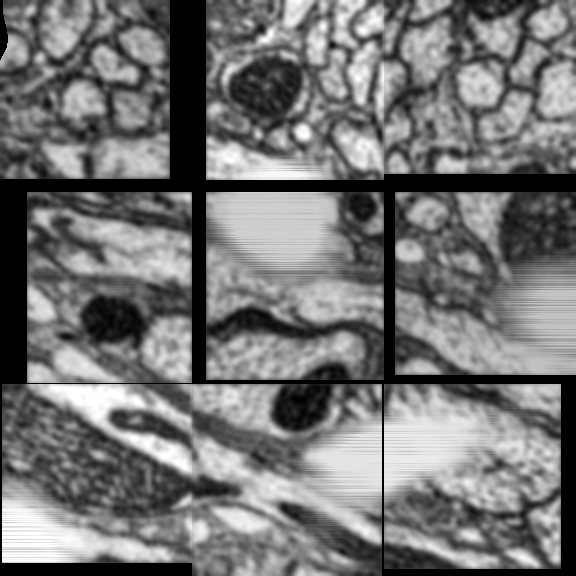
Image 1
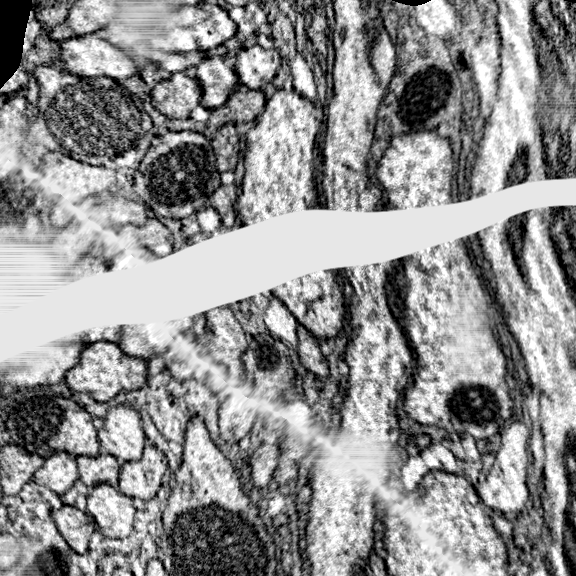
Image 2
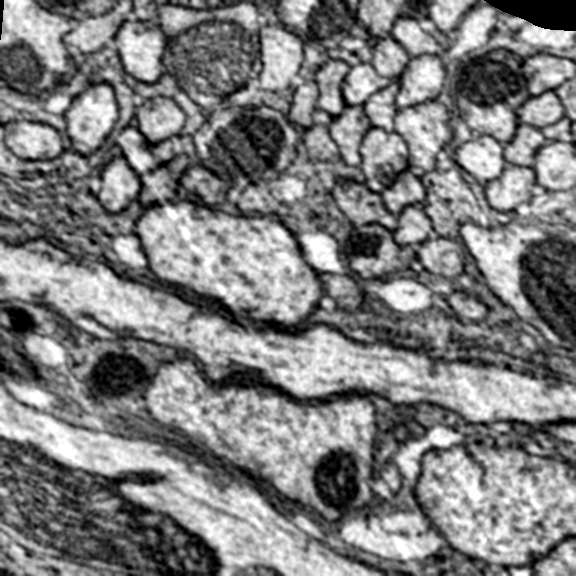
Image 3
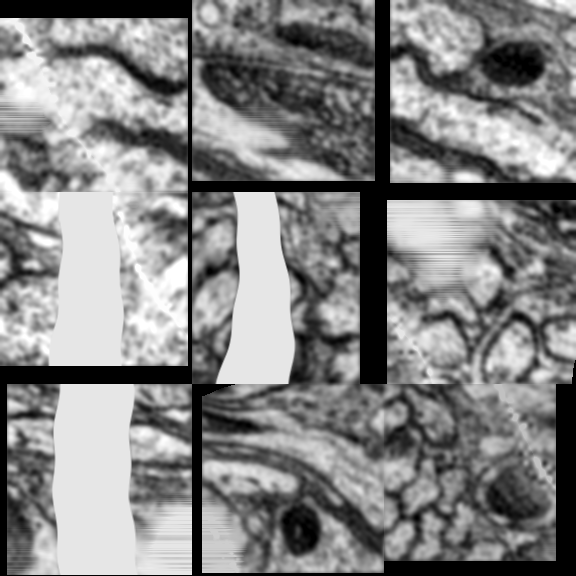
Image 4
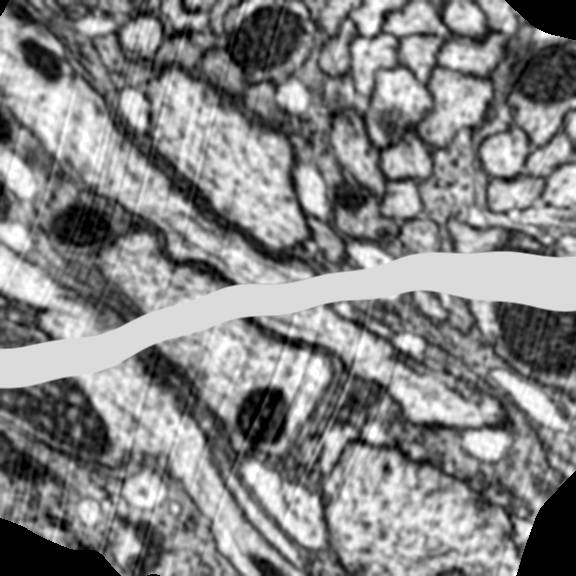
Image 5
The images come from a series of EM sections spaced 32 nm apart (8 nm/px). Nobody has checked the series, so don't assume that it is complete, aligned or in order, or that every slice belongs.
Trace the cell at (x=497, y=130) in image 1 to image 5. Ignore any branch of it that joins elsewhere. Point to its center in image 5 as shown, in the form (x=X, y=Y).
(x=521, y=193)

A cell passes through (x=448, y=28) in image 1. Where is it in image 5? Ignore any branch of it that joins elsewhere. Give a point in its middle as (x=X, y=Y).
(x=461, y=100)

